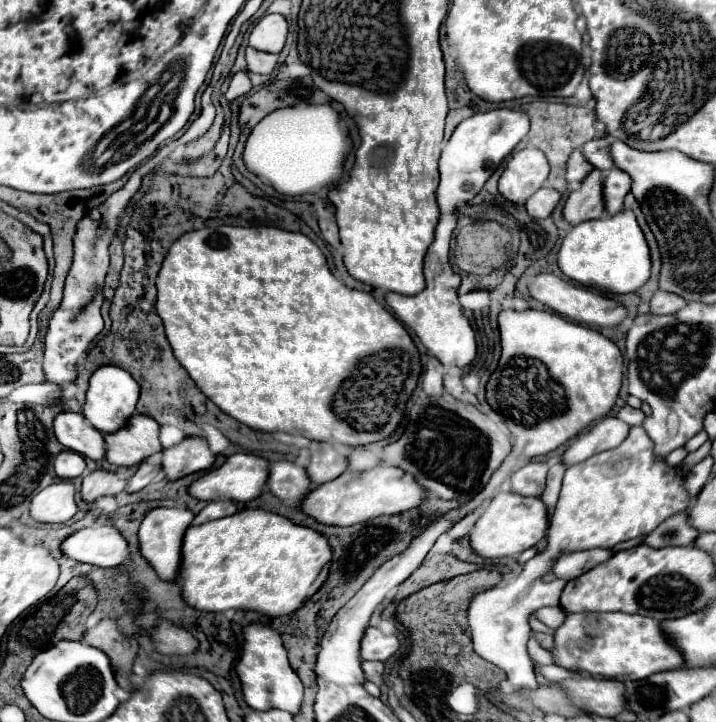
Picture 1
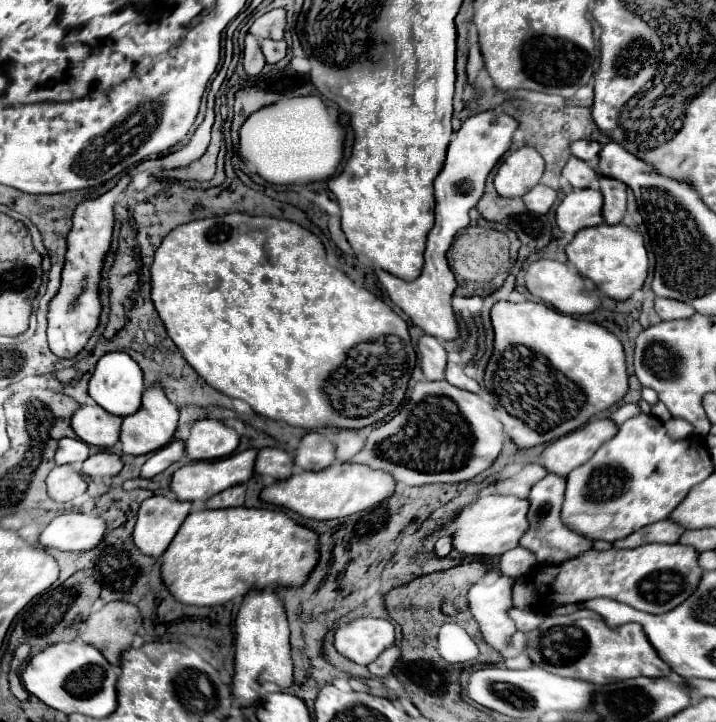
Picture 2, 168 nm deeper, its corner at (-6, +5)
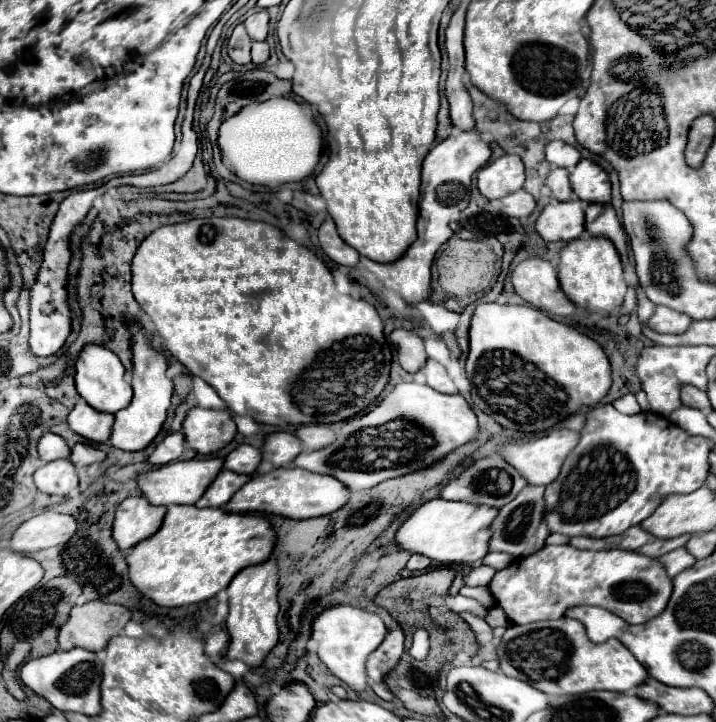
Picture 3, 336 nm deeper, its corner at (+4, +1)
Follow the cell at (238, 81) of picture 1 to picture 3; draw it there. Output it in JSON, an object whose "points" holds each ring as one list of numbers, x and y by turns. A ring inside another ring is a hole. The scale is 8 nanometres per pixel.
{"points":[[243,24,235,26,235,30,227,42,227,52,235,64,241,64,241,66,251,64,251,40,249,40]]}

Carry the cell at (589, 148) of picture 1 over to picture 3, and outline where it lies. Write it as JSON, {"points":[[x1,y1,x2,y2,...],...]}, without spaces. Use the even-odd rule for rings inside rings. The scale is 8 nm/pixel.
{"points":[[559,140,549,142,547,148,545,148,545,154,547,154,547,160,553,166,561,166,561,168,567,168,567,170,571,170,581,160,581,152,575,146,563,144]]}

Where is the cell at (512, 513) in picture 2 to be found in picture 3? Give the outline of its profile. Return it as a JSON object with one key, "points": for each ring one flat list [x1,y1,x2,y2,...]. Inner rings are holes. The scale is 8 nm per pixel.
{"points":[[443,498,431,500,415,510,405,524,397,530,397,544,403,550,425,554,431,560,443,564,473,564,481,562,489,554,489,540,491,540,491,524,497,518,499,510,479,504,467,502,449,502]]}

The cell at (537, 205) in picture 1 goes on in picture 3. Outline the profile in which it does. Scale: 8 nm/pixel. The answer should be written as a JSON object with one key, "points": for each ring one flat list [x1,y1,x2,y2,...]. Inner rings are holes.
{"points":[[527,190,513,192,501,198,501,210,503,214,513,216,513,218,527,218,535,210,535,198]]}

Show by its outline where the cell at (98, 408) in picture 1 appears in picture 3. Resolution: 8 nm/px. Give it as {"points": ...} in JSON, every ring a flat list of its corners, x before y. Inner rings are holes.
{"points":[[85,346,75,362,75,386,79,396,95,410,115,414,129,406,131,402,131,384,125,380,125,366,121,360,103,346]]}

